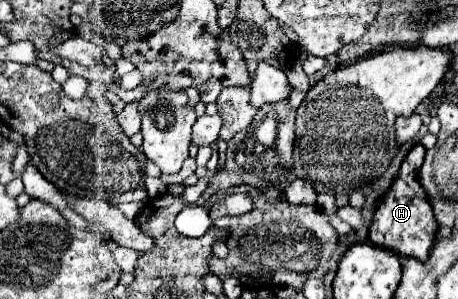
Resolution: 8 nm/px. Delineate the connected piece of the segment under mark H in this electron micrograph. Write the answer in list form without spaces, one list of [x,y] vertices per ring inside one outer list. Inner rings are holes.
[[[418,143],[414,145],[408,155],[404,157],[392,187],[380,197],[376,199],[376,211],[370,223],[370,233],[368,239],[384,249],[390,249],[398,255],[406,255],[406,257],[418,257],[420,261],[426,261],[430,255],[430,249],[434,245],[434,237],[438,231],[438,223],[434,219],[432,207],[428,203],[428,197],[418,181],[418,171],[422,165],[426,149]]]

